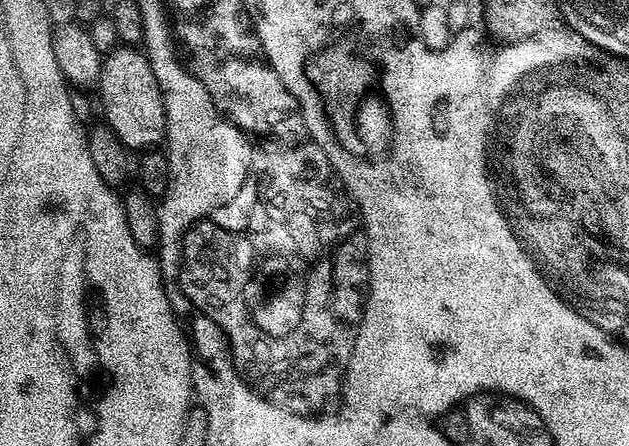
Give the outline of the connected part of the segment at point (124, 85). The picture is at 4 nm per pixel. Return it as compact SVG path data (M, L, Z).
M119 45L115 50L106 52L102 56L103 64L97 90L99 99L103 102L103 115L107 126L113 129L115 136L124 145L132 149L151 149L164 142L167 133L167 118L163 104L163 90L157 85L157 77L149 65L146 54L131 45Z

